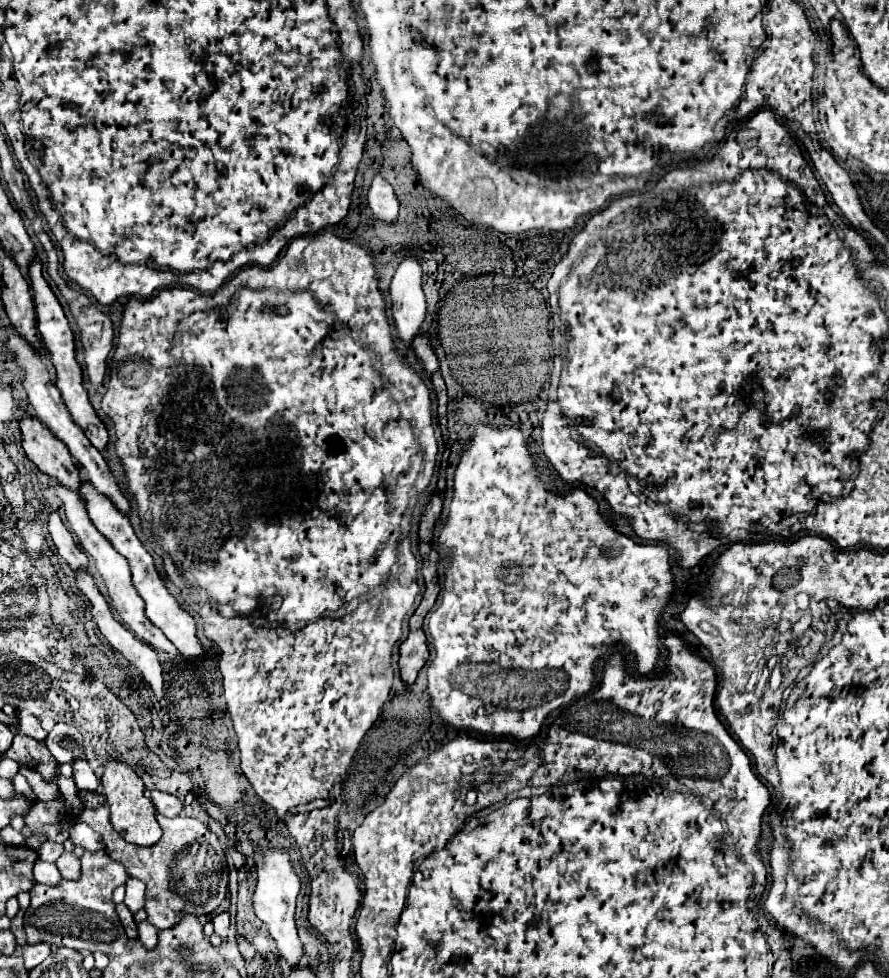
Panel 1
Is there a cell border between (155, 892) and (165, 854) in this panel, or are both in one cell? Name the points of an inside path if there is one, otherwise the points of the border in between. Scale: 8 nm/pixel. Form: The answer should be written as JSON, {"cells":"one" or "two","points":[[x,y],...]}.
{"cells":"one","points":[[160,874]]}

